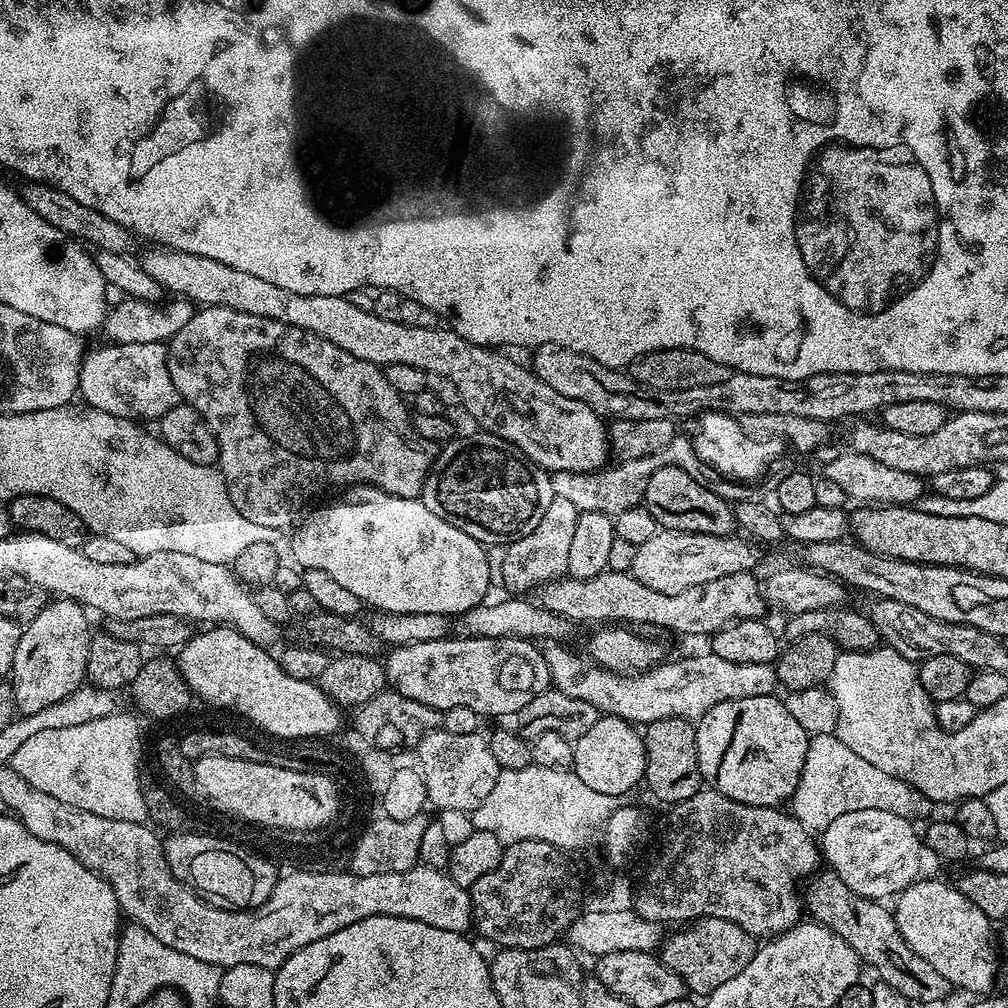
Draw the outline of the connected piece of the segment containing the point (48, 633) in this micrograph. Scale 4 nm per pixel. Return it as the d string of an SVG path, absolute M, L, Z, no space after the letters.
M53 599L26 625L23 625L15 651L10 683L16 694L17 709L23 715L38 714L56 702L62 702L88 676L88 659L94 628L88 625L89 613L77 600Z

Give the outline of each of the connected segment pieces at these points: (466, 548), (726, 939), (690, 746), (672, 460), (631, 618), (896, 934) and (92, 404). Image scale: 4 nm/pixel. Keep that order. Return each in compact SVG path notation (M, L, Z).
M358 484L349 487L347 492L348 500L336 500L318 509L300 529L297 527L291 533L291 559L301 569L326 570L326 574L350 590L350 594L358 594L364 605L372 607L373 604L373 609L381 612L442 614L446 618L458 618L466 610L485 603L488 583L492 576L494 580L494 568L488 565L485 545L426 510L423 499L395 496L372 484Z
M710 918L691 921L687 926L667 937L658 949L660 961L670 970L674 970L689 993L697 992L700 998L706 998L722 982L730 982L734 974L742 974L746 966L750 966L750 958L754 958L758 947L757 937L750 935L742 926L734 922L726 922L726 918Z
M662 718L647 725L642 732L646 750L646 770L643 783L667 806L686 802L701 791L702 777L696 749L696 724L682 718Z
M678 434L672 439L672 444L666 446L666 450L658 454L650 454L650 458L616 462L601 468L599 472L553 472L551 473L552 491L555 495L574 502L579 512L601 512L615 518L630 507L640 506L646 494L646 482L650 482L650 474L671 464L678 470L686 470L689 481L706 486L706 490L718 494L723 500L740 502L745 499L745 485L741 481L729 479L714 466L703 461L698 456L693 441L688 436L684 437L684 434Z
M606 570L585 580L551 580L538 589L538 603L541 608L565 616L573 622L593 620L596 626L605 622L619 622L624 626L653 624L656 628L681 632L684 636L708 638L726 625L735 624L737 620L754 620L765 615L766 597L761 581L756 581L756 575L755 571L726 574L726 578L718 578L715 582L690 586L690 590L682 590L682 594L661 594L638 582L638 578L634 578L631 572Z
M817 871L803 885L802 904L815 923L824 924L837 932L856 951L861 961L877 972L875 975L879 979L889 983L908 1001L933 1000L945 991L946 982L938 970L934 970L934 966L930 966L930 962L926 962L926 958L919 956L906 942L906 938L902 938L895 915L889 909L887 912L880 900L866 898L863 891L842 882L836 872Z
M105 343L104 352L96 348L80 363L79 395L89 409L114 414L123 420L159 421L178 402L174 382L170 382L168 349L159 344Z

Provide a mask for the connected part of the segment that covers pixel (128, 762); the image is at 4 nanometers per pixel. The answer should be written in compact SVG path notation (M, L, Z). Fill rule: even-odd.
M118 710L106 718L82 722L82 726L42 730L42 734L34 734L34 738L29 738L18 749L10 767L38 790L54 794L58 802L66 802L90 814L102 814L102 818L140 819L144 807L136 778L139 730L133 719L124 719Z

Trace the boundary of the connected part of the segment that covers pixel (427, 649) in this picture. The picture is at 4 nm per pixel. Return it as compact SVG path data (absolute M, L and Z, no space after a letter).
M460 636L459 638L445 638L435 640L434 642L414 642L410 646L395 646L388 656L388 660L383 661L384 674L387 683L390 685L391 691L402 694L406 698L414 698L414 702L422 702L426 706L434 706L441 710L447 710L456 706L468 706L476 711L480 718L486 716L512 716L523 713L526 702L530 702L534 698L538 698L538 694L549 691L552 679L550 678L550 670L546 666L546 658L543 651L537 647L533 641L523 640L522 638L474 638L473 636Z

